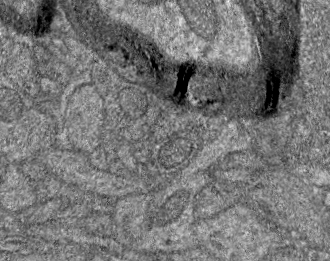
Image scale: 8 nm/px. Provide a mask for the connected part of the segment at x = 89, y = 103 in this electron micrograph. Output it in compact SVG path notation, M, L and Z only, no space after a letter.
M90 84L79 86L70 96L65 112L65 126L73 149L89 154L100 146L104 123L104 102L96 87Z

